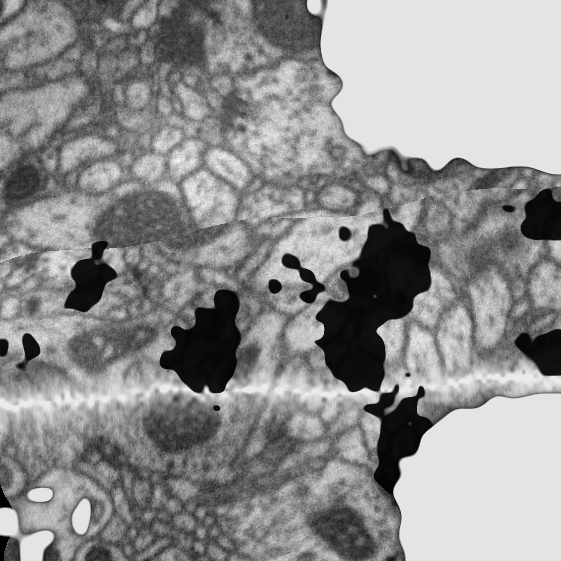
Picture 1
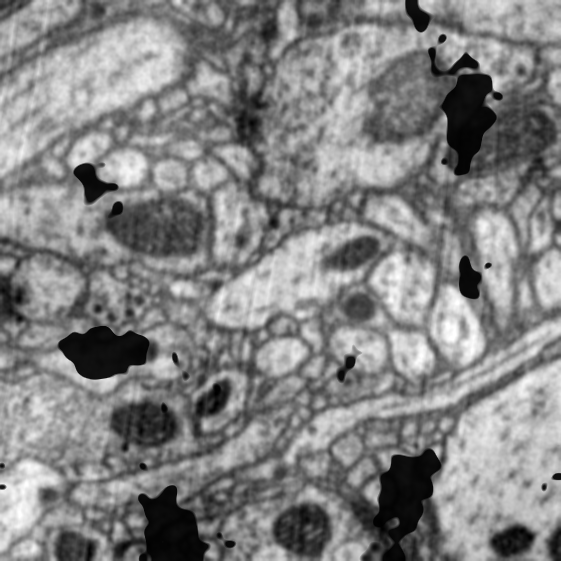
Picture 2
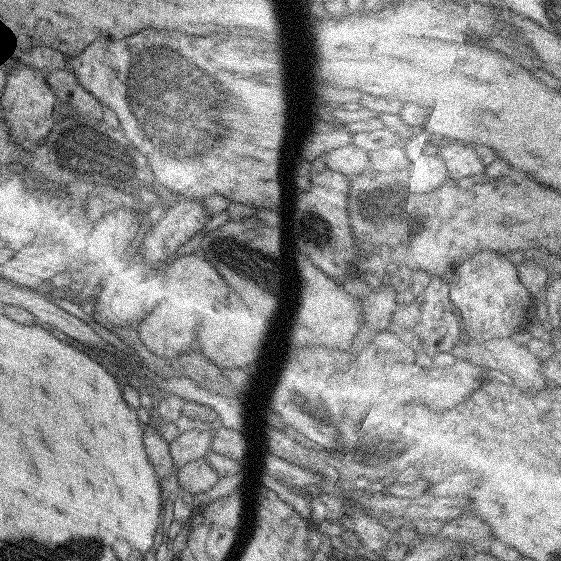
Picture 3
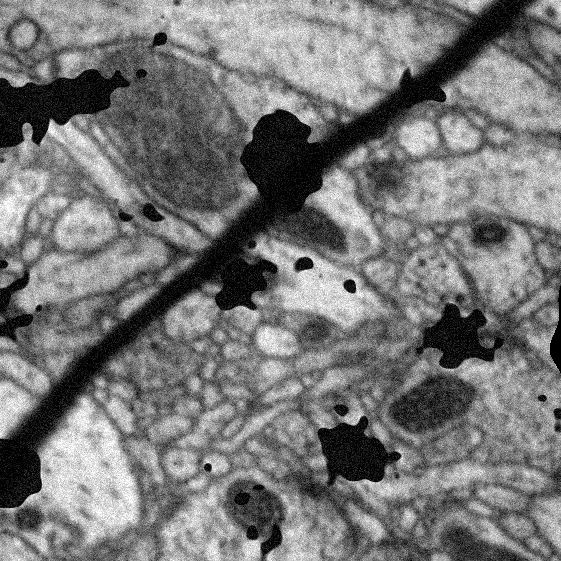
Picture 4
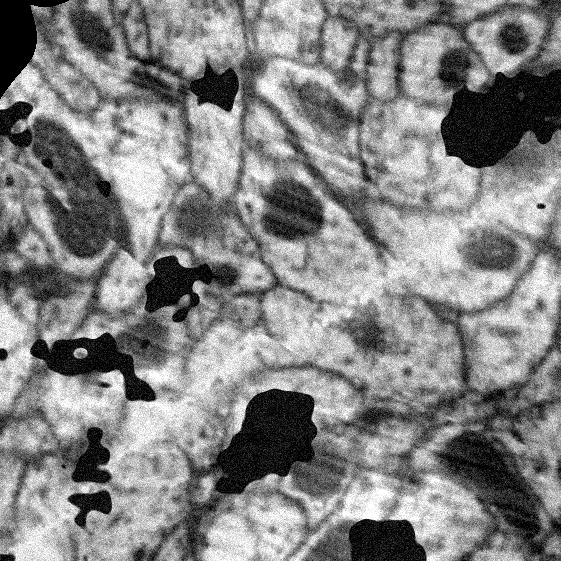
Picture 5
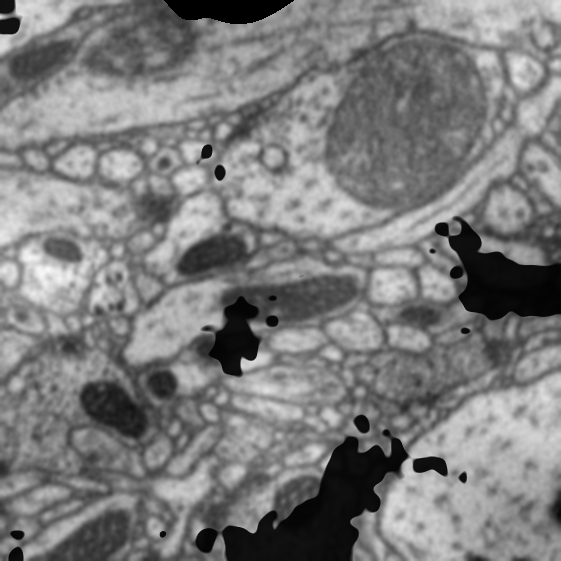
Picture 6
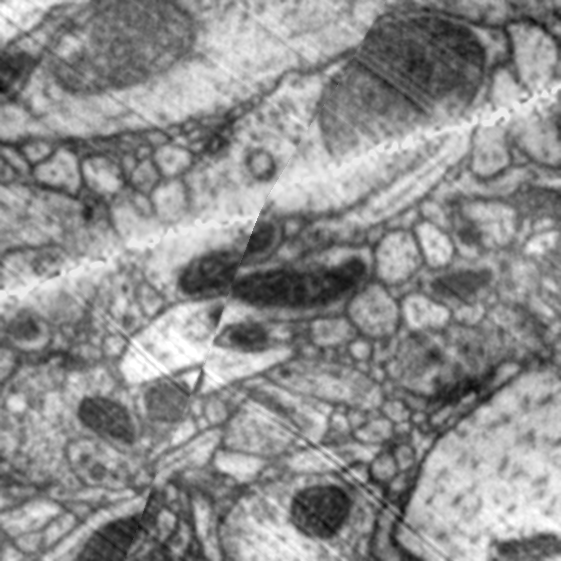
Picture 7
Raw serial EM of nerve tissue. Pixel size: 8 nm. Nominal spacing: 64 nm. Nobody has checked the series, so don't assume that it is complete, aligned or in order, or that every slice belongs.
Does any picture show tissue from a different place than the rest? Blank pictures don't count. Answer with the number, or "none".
5

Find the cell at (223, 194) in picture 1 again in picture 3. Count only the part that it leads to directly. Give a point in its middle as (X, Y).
(319, 220)

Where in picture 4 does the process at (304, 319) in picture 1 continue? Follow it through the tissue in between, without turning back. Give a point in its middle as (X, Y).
(276, 341)

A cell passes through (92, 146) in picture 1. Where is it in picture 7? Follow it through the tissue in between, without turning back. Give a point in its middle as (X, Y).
(61, 172)

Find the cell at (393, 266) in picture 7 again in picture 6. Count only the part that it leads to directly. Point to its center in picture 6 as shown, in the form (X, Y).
(389, 287)

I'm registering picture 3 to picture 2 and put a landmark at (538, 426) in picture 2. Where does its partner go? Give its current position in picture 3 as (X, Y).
(41, 393)

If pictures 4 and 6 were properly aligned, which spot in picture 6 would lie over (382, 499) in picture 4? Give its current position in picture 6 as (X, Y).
(179, 503)

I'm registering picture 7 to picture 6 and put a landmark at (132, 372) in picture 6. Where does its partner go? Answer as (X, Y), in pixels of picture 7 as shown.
(137, 387)

